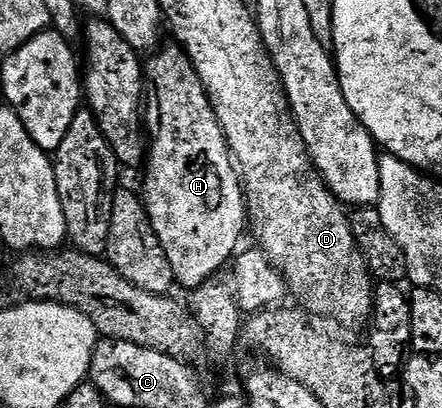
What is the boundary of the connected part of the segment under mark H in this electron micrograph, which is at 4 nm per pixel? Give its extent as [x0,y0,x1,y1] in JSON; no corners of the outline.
[144,47,248,290]

